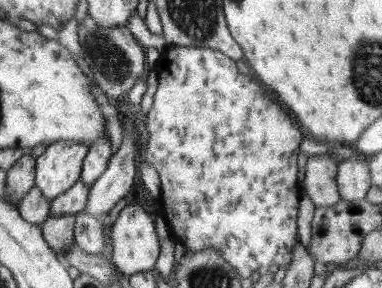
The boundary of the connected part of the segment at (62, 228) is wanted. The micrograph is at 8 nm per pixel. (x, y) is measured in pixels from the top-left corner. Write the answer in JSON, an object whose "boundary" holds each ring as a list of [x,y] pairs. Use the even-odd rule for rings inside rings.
{"boundary":[[[50,216],[42,222],[42,234],[48,246],[58,254],[58,258],[74,242],[74,224],[76,216]]]}

